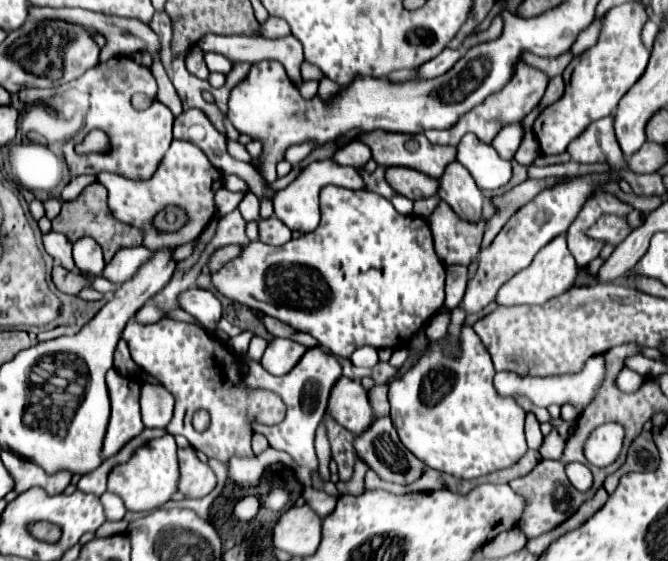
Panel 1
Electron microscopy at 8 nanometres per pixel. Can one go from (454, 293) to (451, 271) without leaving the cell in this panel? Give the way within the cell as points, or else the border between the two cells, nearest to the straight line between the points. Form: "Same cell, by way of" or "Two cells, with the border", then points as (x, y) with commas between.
Same cell, by way of (450, 282)

